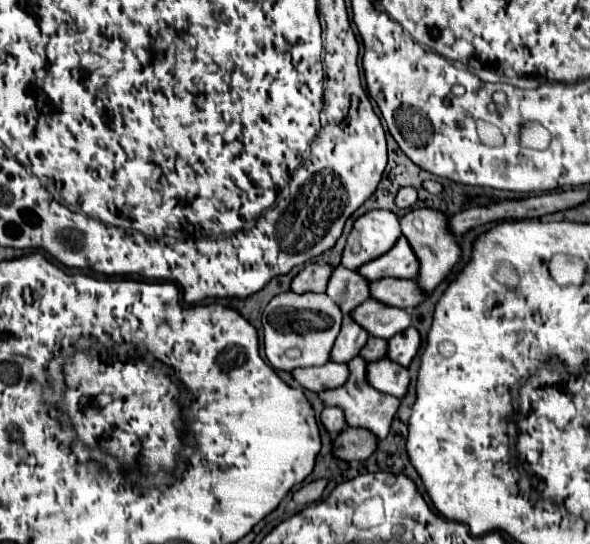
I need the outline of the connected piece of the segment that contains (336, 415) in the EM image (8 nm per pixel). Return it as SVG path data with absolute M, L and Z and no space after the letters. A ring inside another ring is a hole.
M325 407L321 411L321 423L323 427L331 433L331 437L335 437L339 431L345 429L345 417L343 417L343 411L335 409L335 407Z

